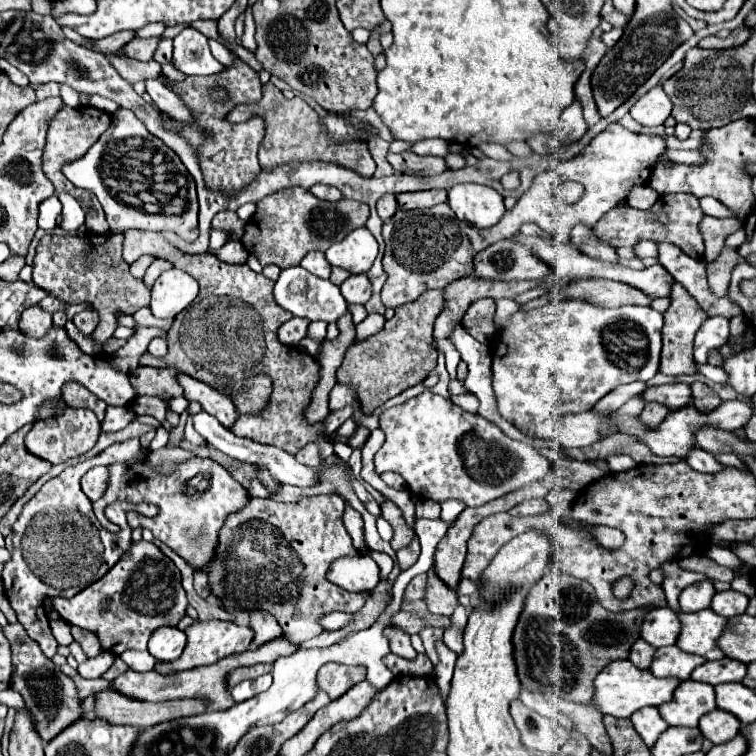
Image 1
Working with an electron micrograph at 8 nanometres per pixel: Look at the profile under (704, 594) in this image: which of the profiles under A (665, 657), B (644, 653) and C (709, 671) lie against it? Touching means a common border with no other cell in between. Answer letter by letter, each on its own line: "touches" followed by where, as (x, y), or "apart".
A: apart
B: apart
C: apart

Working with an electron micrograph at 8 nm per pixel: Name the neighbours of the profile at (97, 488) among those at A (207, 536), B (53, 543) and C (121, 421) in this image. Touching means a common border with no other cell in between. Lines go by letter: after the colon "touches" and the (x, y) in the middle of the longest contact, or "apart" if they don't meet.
A: touches (107, 485)
B: touches (82, 477)
C: apart

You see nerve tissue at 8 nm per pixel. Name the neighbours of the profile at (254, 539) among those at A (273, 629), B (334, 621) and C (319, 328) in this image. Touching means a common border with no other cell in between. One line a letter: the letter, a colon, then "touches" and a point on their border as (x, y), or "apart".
A: touches (272, 616)
B: touches (332, 612)
C: apart

